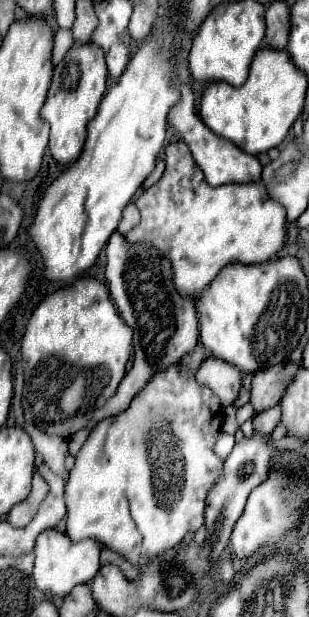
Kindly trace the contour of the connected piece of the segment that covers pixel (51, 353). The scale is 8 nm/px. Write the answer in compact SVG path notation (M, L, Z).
M79 278L73 286L49 294L35 310L27 324L21 354L27 362L23 410L25 420L49 436L71 438L77 430L87 428L93 412L101 408L125 376L125 364L131 354L131 328L119 316L109 290L95 278Z

